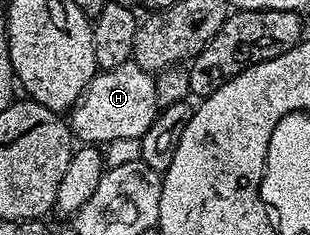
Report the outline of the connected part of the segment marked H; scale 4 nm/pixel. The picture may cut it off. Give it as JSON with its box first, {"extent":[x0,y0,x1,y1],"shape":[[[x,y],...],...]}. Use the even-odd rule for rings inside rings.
{"extent":[68,61,160,144],"shape":[[[128,61],[115,70],[95,73],[94,79],[68,114],[70,133],[82,144],[107,144],[128,137],[141,139],[160,109],[156,100],[155,75]]]}

